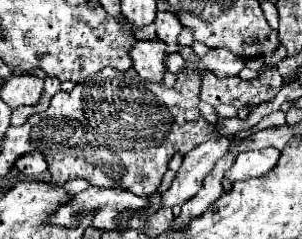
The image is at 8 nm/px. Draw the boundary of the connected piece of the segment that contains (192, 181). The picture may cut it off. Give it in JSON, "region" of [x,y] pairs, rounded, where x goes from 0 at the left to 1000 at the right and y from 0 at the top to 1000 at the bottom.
{"region":[[[775,573],[695,582],[616,640],[609,682],[589,707],[563,791],[536,808],[536,866],[603,858],[616,833],[642,824],[662,799],[675,741],[709,707],[715,674],[748,649],[768,590]]]}

